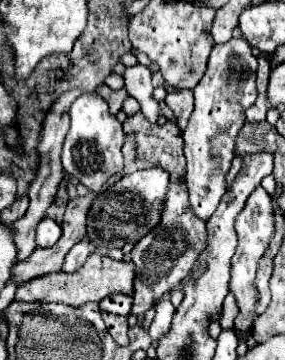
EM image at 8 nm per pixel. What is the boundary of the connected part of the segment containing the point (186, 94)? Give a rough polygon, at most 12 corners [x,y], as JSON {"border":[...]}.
{"border":[[193,90],[167,94],[165,102],[177,116],[177,126],[187,126],[193,112]]}

